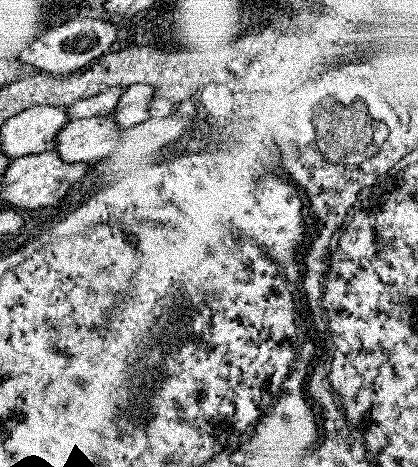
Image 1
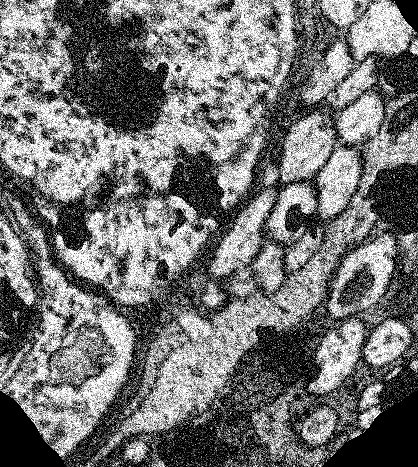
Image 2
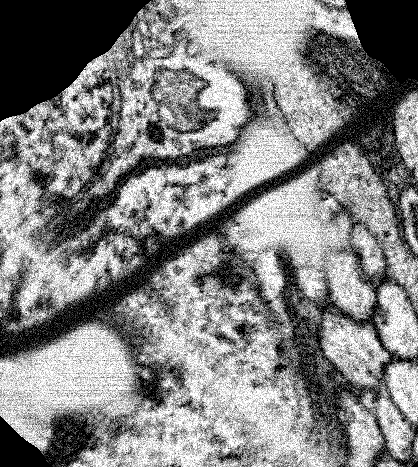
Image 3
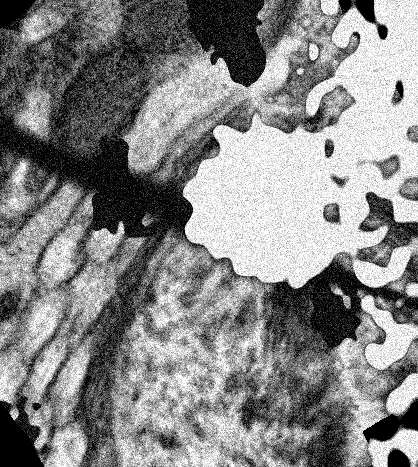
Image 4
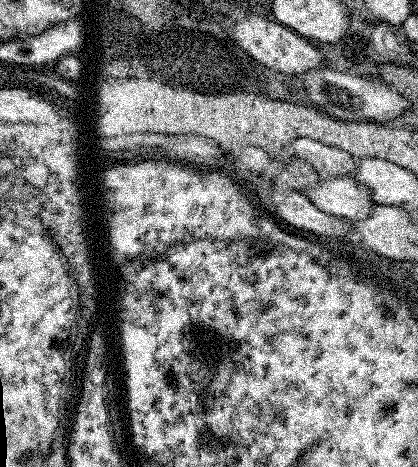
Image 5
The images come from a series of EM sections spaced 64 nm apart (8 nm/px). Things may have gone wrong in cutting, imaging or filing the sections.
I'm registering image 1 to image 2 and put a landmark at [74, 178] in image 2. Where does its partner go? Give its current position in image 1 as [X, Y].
[253, 268]

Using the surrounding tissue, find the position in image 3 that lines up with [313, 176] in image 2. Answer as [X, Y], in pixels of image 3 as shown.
[360, 308]

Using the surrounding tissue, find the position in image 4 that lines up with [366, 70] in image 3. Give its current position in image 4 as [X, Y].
[159, 7]

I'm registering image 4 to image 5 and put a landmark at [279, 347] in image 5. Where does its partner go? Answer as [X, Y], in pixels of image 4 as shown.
[234, 334]

